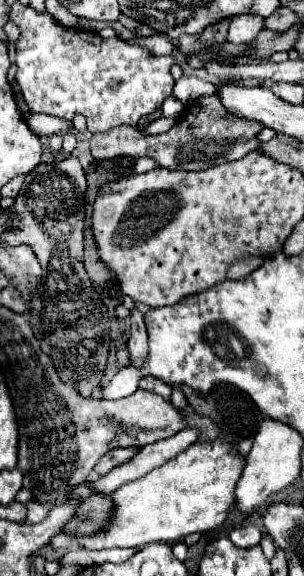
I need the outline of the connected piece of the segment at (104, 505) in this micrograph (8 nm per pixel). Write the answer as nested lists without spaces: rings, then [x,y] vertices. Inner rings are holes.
[[[90,482],[78,484],[78,488],[70,492],[70,498],[82,500],[82,504],[78,504],[78,508],[74,510],[74,520],[70,520],[66,528],[62,528],[64,534],[88,536],[100,532],[102,524],[110,520],[110,496],[98,496],[98,492],[90,496]]]

